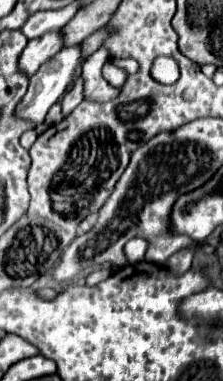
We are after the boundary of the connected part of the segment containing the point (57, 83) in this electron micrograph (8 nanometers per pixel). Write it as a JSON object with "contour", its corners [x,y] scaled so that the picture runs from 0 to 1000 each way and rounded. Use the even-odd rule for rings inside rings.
{"contour":[[[323,118],[188,165],[188,176],[135,202],[126,244],[81,276],[81,307],[135,312],[161,328],[188,323],[224,276],[242,276],[323,218],[332,186],[368,171],[368,160],[368,123]]]}

